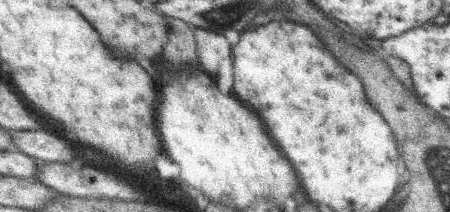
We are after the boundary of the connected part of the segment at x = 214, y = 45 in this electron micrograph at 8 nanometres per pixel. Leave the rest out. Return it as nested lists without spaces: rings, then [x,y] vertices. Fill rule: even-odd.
[[[202,27],[196,28],[199,41],[199,52],[201,57],[201,69],[218,78],[222,69],[222,63],[226,59],[233,59],[235,53],[226,35],[218,31],[210,31]]]

